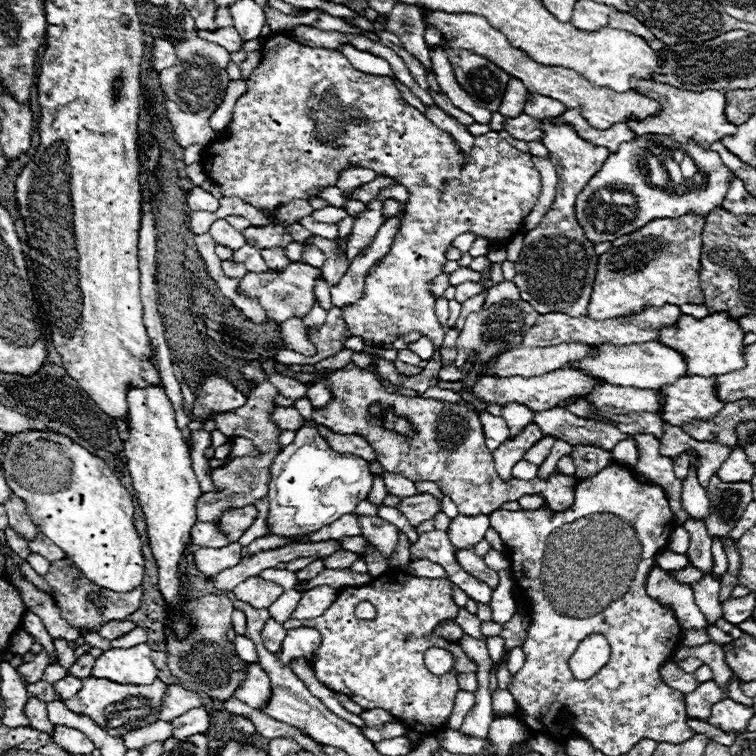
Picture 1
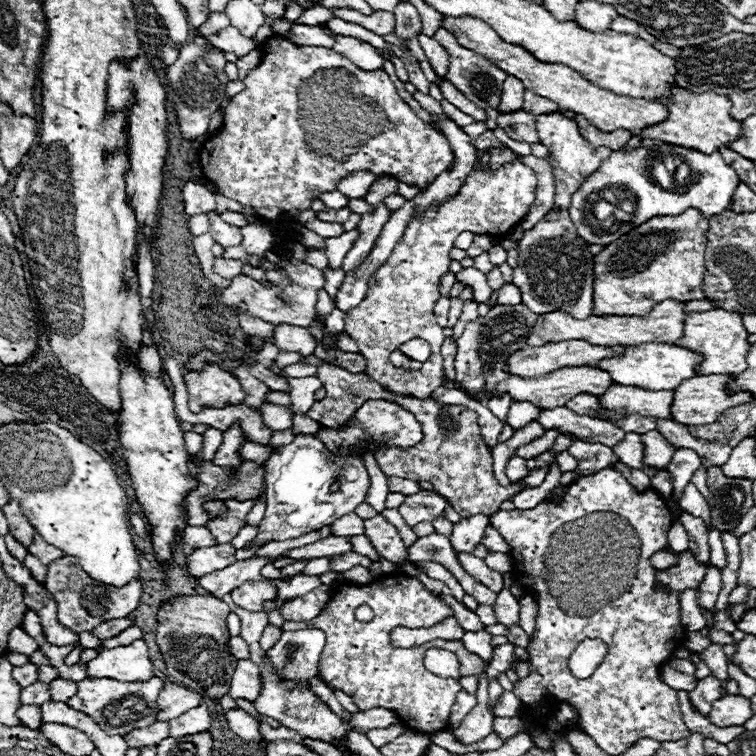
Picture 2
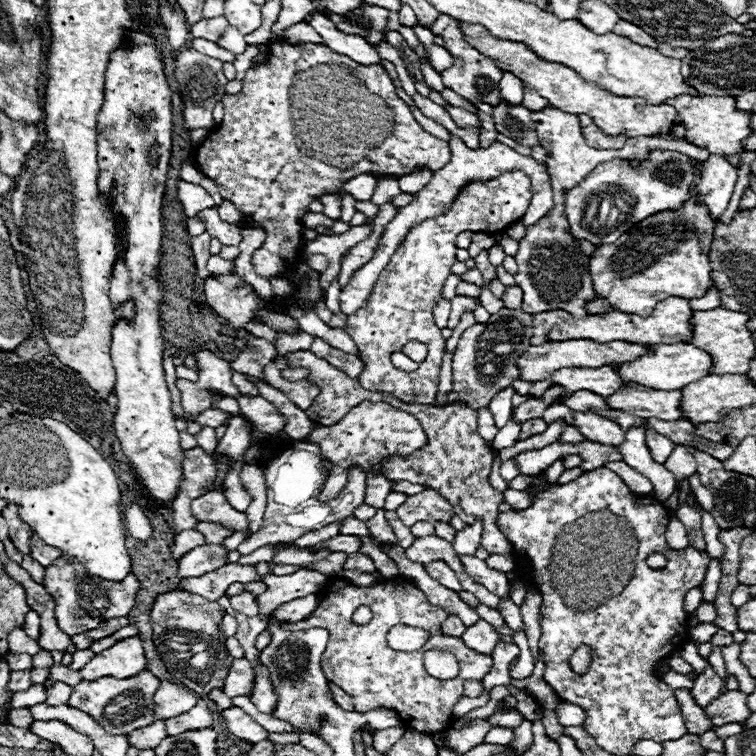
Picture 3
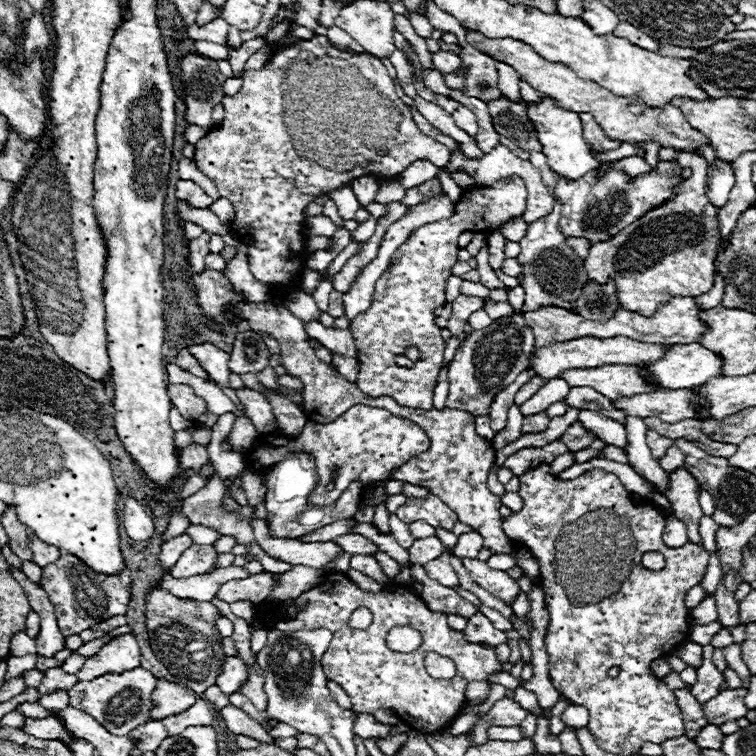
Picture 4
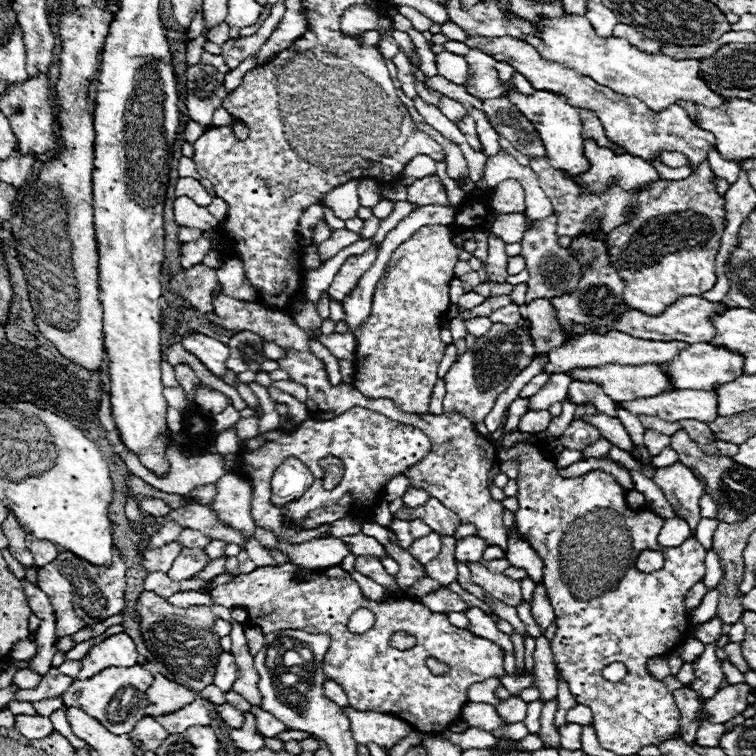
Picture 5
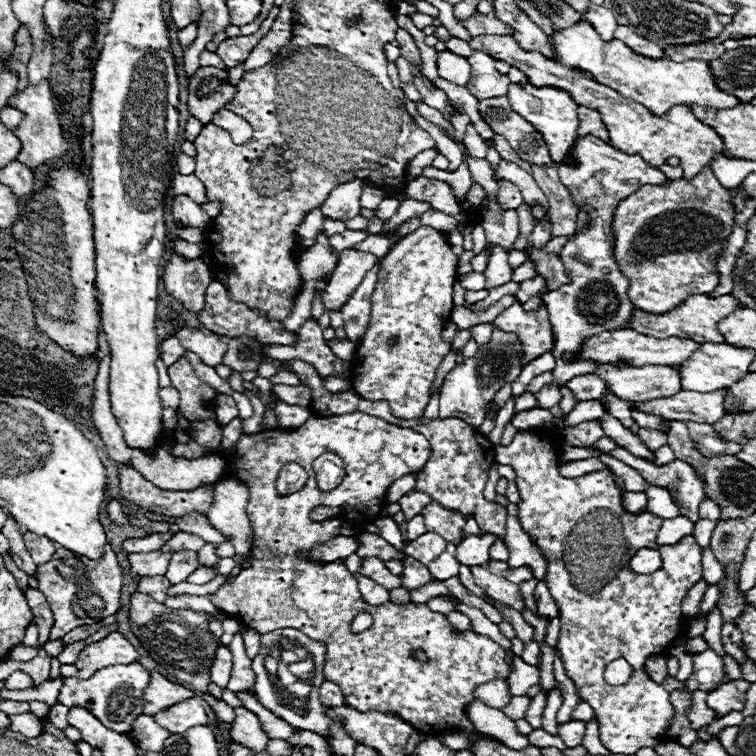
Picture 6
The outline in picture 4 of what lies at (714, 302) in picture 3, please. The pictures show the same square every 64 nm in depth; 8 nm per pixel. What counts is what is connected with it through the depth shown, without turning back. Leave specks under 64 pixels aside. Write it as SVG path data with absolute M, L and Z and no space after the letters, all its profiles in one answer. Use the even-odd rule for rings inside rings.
M716 278L716 280L714 280L712 290L710 290L710 292L706 292L706 294L700 294L700 296L696 298L696 302L698 302L698 304L700 304L700 308L704 308L704 310L714 308L714 306L718 306L718 304L722 302L724 288L726 288L726 282L724 282L722 278Z

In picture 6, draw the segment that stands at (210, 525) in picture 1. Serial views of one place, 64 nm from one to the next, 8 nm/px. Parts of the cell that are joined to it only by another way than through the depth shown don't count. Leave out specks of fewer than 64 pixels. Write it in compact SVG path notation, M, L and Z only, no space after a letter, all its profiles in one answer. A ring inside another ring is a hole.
M148 552L148 554L128 554L130 562L130 574L134 578L146 578L164 574L168 568L168 560L172 554L160 554L160 552Z

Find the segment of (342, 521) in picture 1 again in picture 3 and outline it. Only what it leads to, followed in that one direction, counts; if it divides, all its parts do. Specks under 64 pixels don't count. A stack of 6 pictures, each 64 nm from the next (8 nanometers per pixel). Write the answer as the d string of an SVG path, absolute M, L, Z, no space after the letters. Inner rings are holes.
M348 518L342 522L342 528L340 528L340 534L352 534L352 536L368 536L368 530L366 530L366 524L358 518Z

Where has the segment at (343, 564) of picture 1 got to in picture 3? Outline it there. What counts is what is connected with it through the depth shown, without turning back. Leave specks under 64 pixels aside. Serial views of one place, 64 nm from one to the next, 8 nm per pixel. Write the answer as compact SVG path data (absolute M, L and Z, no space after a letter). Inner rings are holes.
M360 552L350 554L348 560L346 560L346 566L344 566L344 568L346 568L346 570L348 570L348 568L356 568L356 570L362 570L362 572L370 572L376 580L384 580L384 576L380 576L380 572L376 570L372 558L366 556L366 554L360 554Z

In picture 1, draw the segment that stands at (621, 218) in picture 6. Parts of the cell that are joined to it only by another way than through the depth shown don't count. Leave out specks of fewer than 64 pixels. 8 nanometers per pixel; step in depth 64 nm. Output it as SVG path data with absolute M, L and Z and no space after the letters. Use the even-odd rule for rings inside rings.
M688 212L684 218L652 220L640 230L614 240L612 248L598 256L588 316L606 320L640 314L646 306L662 306L666 302L678 306L684 302L704 302L700 290L702 230L704 218Z

